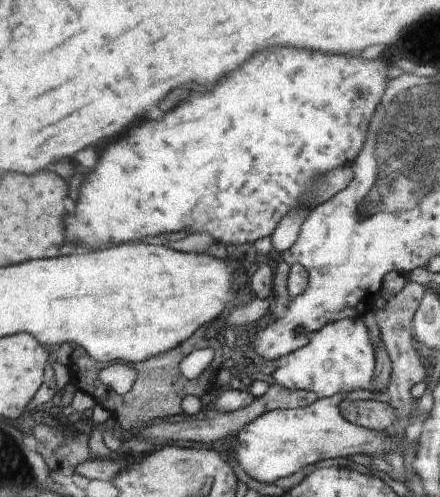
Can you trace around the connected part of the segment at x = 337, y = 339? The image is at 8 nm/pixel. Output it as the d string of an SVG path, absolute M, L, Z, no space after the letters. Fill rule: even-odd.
M347 318L328 323L311 334L309 341L286 355L286 366L274 372L273 380L290 390L312 391L320 397L331 397L357 389L378 392L373 388L375 350L362 318Z

